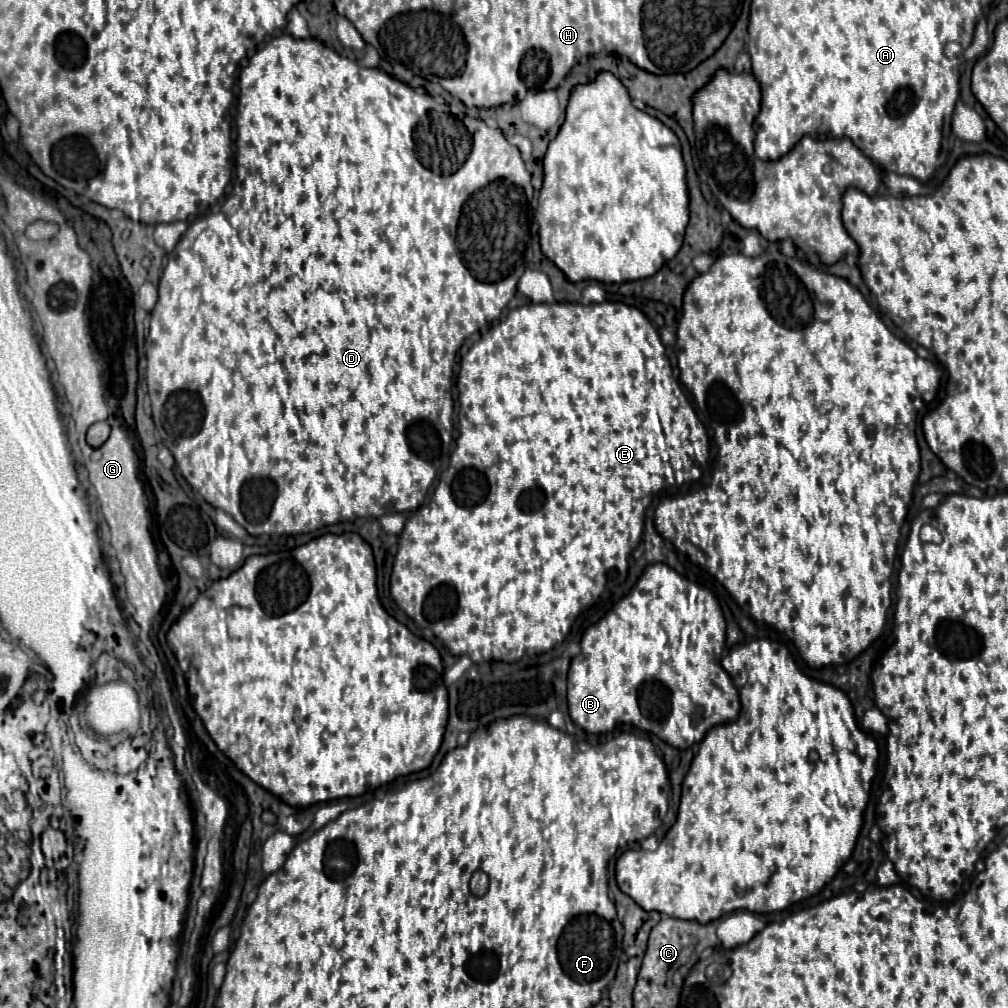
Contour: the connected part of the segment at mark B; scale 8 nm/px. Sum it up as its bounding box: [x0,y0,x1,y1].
[567,563,740,749]

